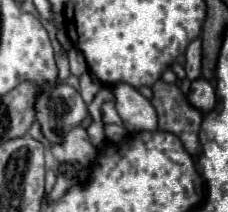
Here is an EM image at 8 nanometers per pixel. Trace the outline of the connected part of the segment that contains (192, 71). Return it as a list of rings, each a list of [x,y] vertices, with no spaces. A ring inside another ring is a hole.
[[[196,37],[190,45],[188,45],[188,49],[186,49],[186,77],[190,79],[190,81],[194,81],[194,79],[198,79],[200,77],[200,55],[202,55],[202,51],[200,51],[200,37]]]

